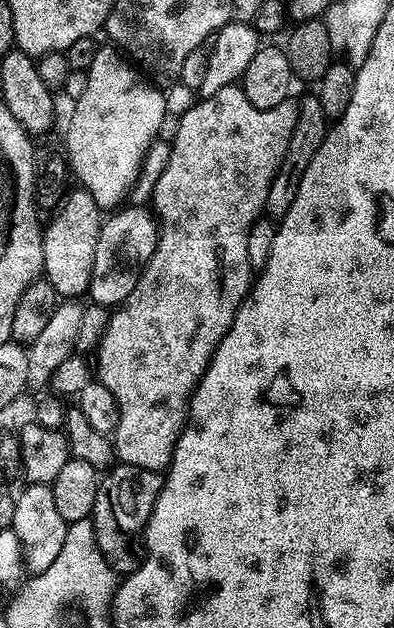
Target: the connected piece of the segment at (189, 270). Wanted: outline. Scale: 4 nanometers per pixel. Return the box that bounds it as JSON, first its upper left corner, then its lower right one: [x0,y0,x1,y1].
[93,83,298,473]

